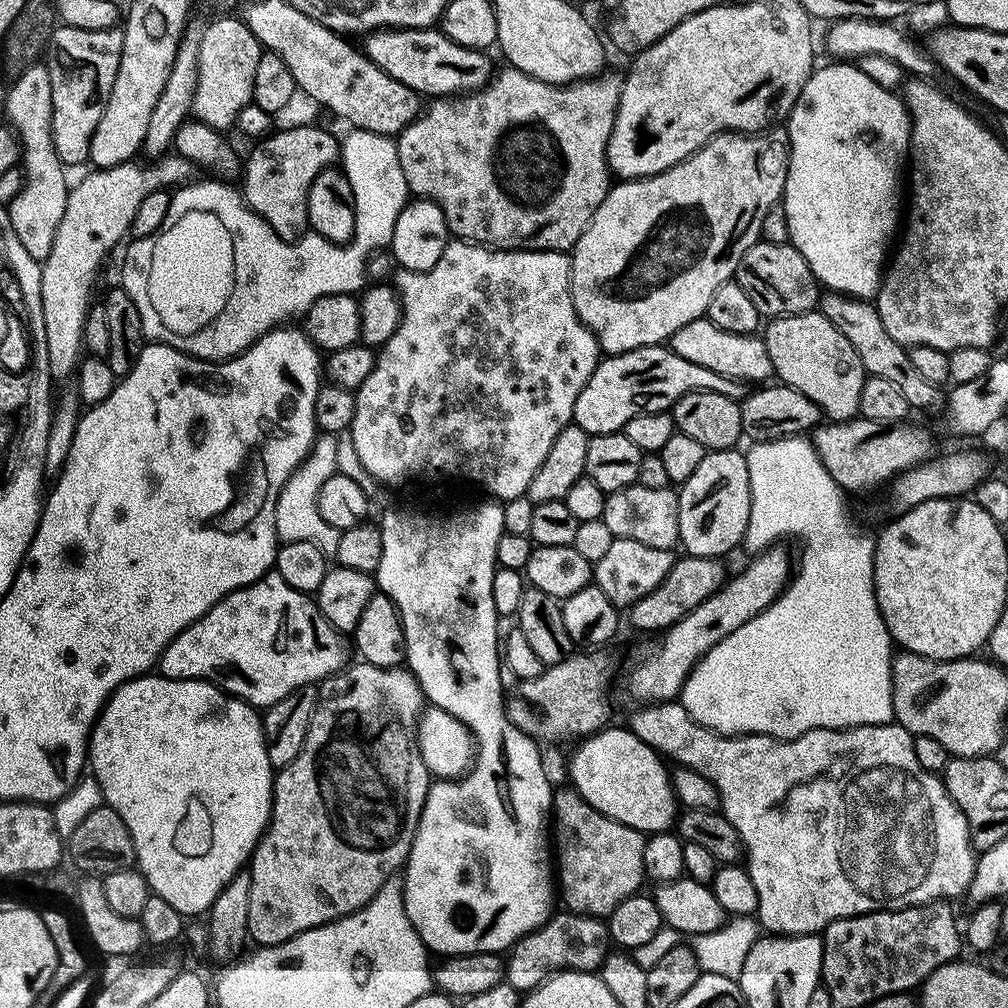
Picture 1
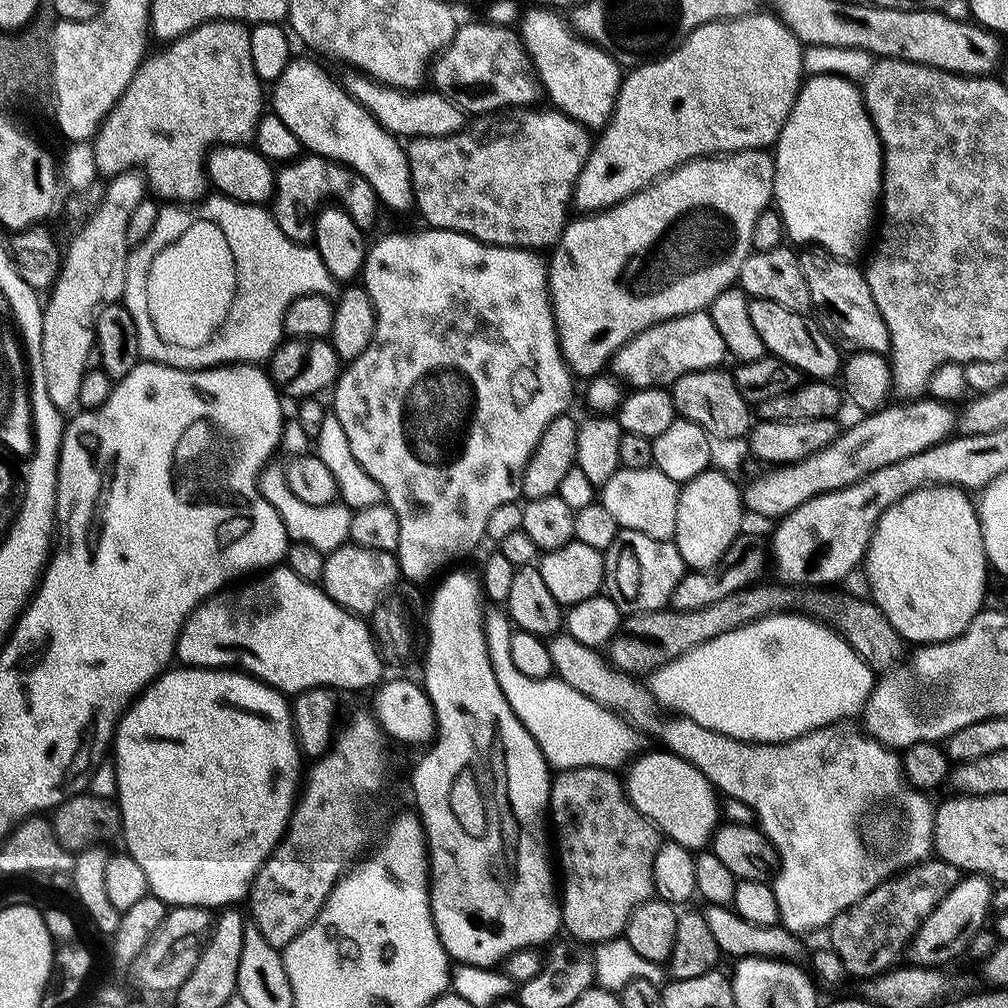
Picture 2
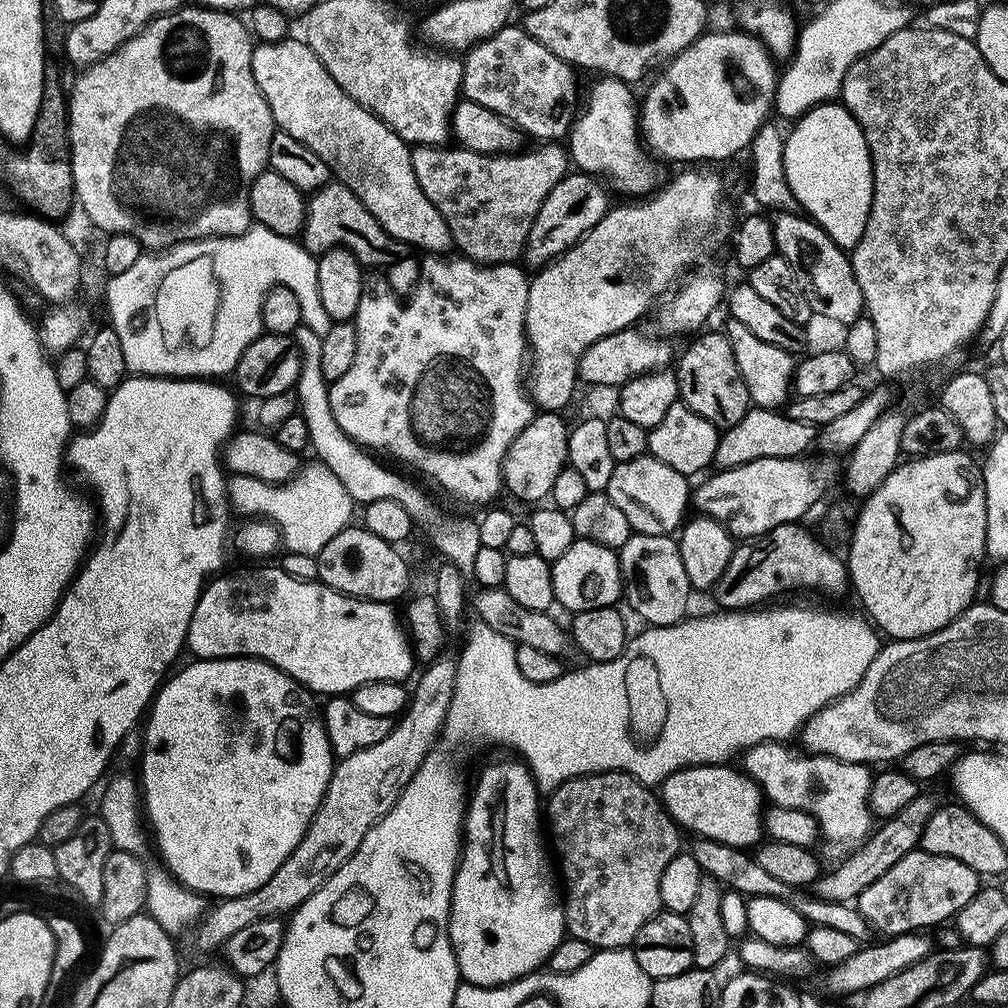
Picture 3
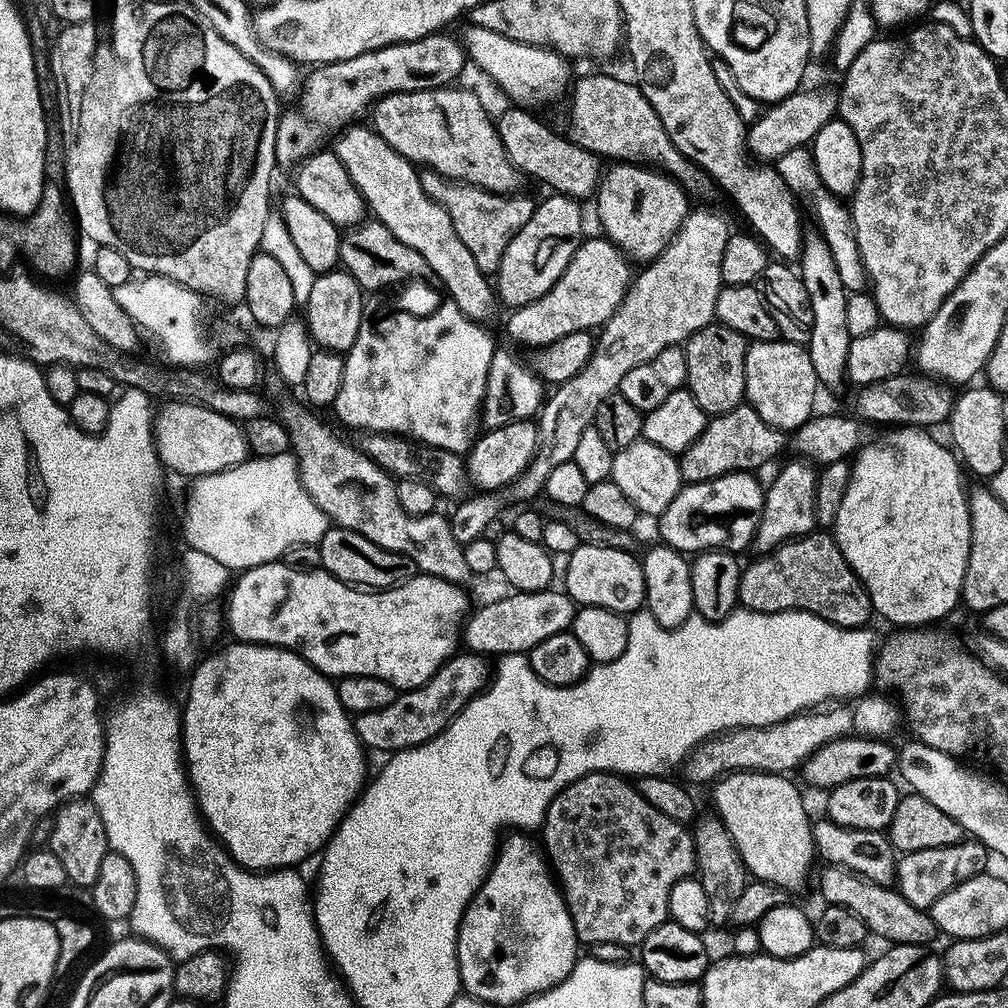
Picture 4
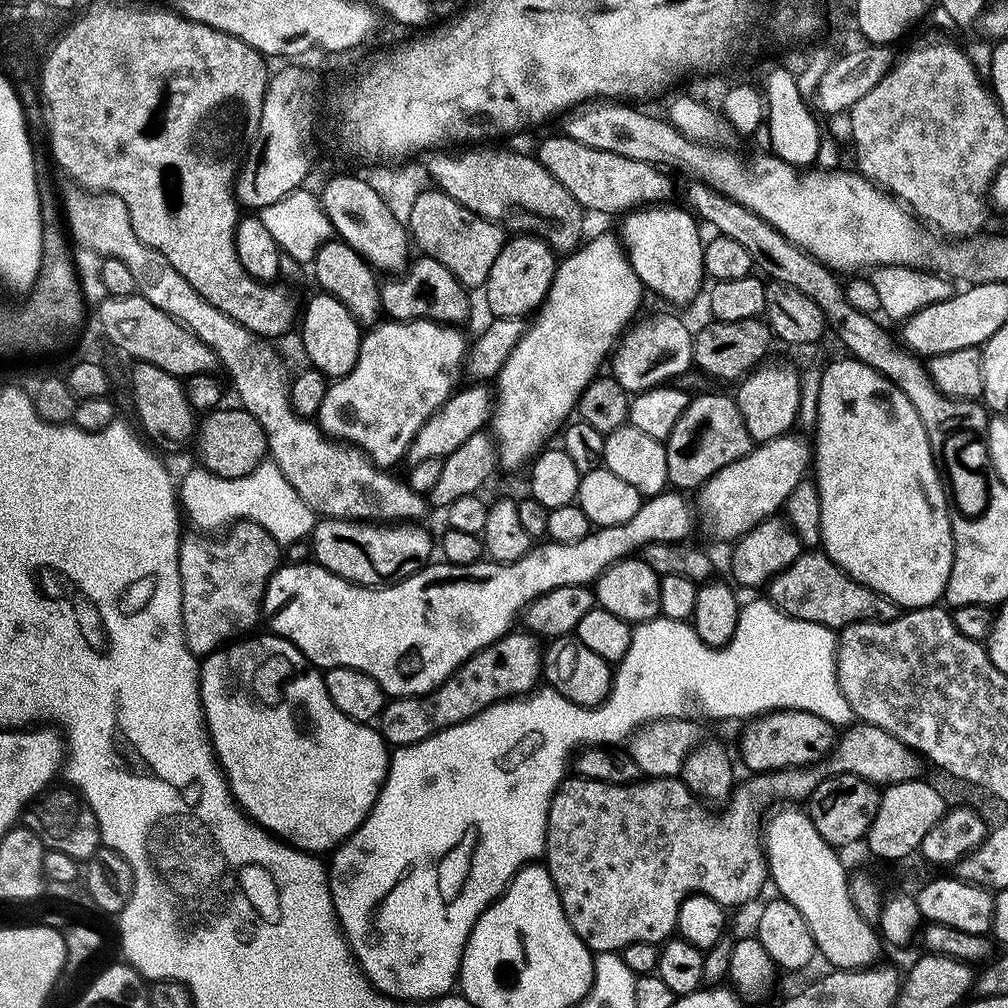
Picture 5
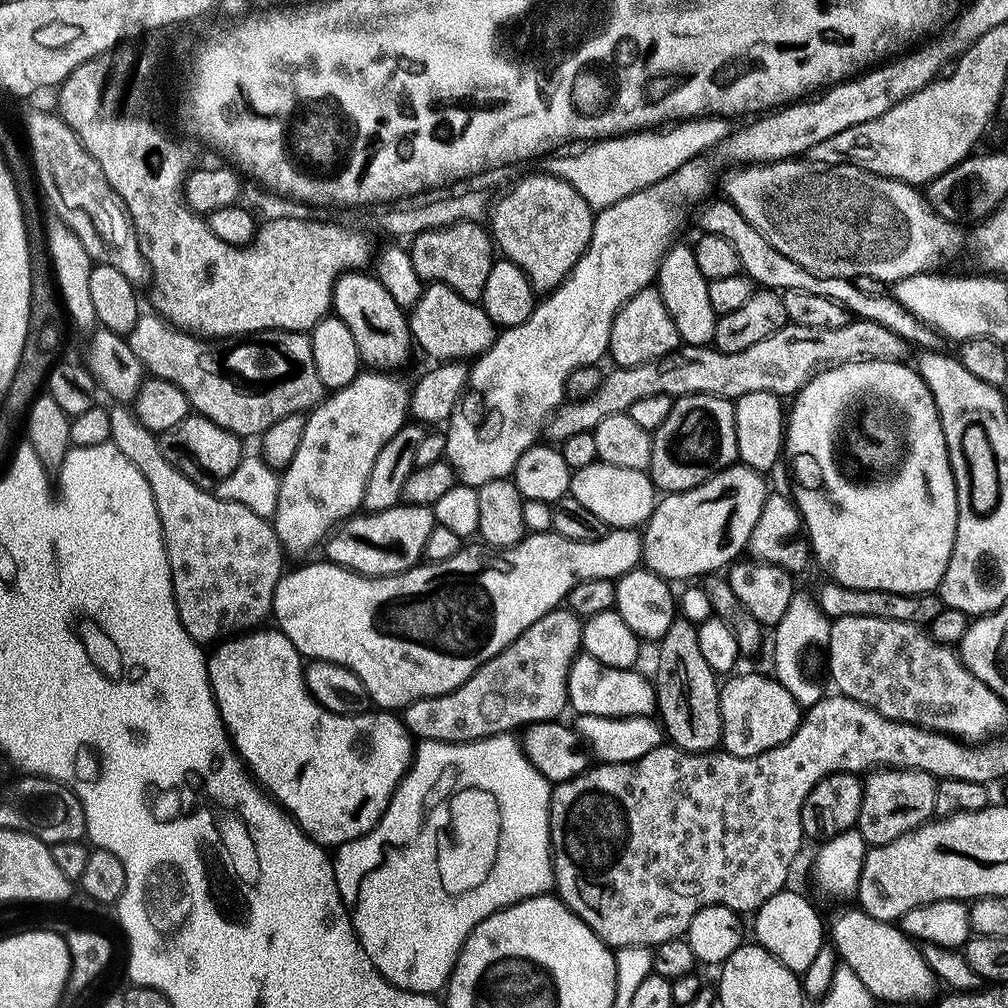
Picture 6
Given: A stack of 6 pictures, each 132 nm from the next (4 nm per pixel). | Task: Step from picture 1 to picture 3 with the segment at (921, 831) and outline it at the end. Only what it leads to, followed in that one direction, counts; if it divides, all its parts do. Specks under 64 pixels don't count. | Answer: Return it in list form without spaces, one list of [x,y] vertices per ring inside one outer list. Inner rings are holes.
[[[769,742],[747,749],[742,756],[744,775],[760,786],[760,791],[775,807],[809,812],[820,824],[823,839],[850,846],[867,840],[874,828],[870,807],[873,773],[869,765],[814,756],[788,746],[784,742]]]

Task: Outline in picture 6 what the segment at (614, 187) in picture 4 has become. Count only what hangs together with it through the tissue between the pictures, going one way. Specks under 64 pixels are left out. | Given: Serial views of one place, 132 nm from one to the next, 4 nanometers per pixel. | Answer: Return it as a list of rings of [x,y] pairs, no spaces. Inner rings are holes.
[[[677,242],[669,248],[656,271],[655,287],[659,288],[662,302],[685,345],[708,346],[714,338],[714,326],[718,317],[714,306],[710,306],[708,282],[702,270],[698,270],[698,261],[691,247],[683,242]]]

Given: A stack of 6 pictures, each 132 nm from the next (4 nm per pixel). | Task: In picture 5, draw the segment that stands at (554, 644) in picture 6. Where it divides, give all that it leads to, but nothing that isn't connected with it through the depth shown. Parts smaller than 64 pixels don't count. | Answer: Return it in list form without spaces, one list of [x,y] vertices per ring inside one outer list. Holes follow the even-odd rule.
[[[513,630],[482,651],[475,652],[428,695],[389,699],[380,711],[378,731],[393,749],[414,746],[439,729],[466,722],[491,704],[529,695],[541,683],[543,663],[541,641],[527,630]]]

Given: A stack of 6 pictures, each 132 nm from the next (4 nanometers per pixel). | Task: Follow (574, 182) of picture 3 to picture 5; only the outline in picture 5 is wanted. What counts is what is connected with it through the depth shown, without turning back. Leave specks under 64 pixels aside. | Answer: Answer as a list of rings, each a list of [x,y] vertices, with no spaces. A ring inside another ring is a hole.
[[[516,234],[505,243],[504,249],[494,258],[494,266],[490,266],[490,278],[485,282],[482,295],[486,298],[486,304],[495,318],[521,319],[530,312],[533,313],[547,298],[552,285],[552,279],[556,273],[558,263],[557,253],[552,251],[544,240],[535,234]]]

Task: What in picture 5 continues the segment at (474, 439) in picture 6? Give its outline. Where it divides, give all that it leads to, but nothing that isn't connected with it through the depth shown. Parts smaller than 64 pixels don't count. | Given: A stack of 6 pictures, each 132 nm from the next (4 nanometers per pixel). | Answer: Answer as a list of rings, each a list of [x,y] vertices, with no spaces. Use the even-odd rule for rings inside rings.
[[[615,235],[612,236],[596,236],[588,245],[585,243],[577,247],[557,263],[547,298],[537,309],[538,318],[529,323],[496,375],[490,432],[497,446],[497,461],[502,468],[512,470],[525,461],[526,464],[543,447],[548,434],[563,427],[575,411],[581,392],[599,373],[600,364],[603,360],[605,363],[632,322],[630,320],[635,316],[643,296],[646,296],[644,283],[638,274],[634,274],[623,243]]]

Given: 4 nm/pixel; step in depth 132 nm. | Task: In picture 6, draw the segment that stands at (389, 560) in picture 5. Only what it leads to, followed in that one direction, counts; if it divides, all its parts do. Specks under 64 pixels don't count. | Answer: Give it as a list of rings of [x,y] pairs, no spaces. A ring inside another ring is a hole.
[[[403,502],[390,510],[356,514],[327,537],[327,559],[359,576],[393,576],[415,568],[424,560],[426,538],[430,538],[430,530],[434,530],[436,524],[431,507]]]

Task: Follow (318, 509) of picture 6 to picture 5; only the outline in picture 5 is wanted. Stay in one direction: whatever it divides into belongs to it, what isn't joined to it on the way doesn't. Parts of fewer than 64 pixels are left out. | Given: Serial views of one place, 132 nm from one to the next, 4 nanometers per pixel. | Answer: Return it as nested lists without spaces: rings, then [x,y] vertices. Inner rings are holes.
[[[389,319],[369,327],[350,374],[329,383],[326,398],[322,398],[318,413],[321,432],[359,448],[381,470],[403,461],[414,434],[454,392],[452,375],[461,371],[466,353],[460,331],[426,319]]]

